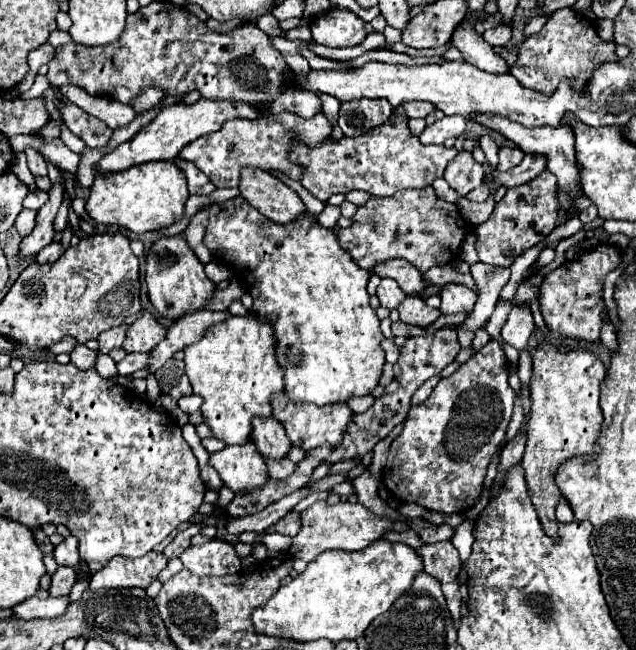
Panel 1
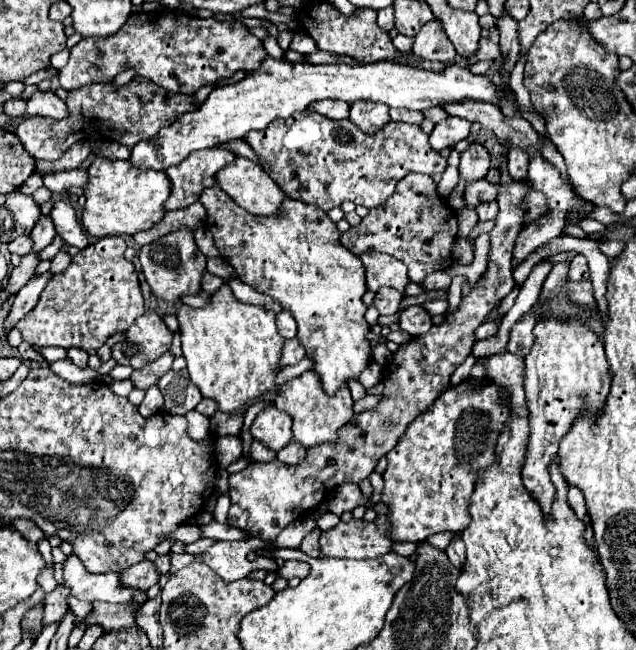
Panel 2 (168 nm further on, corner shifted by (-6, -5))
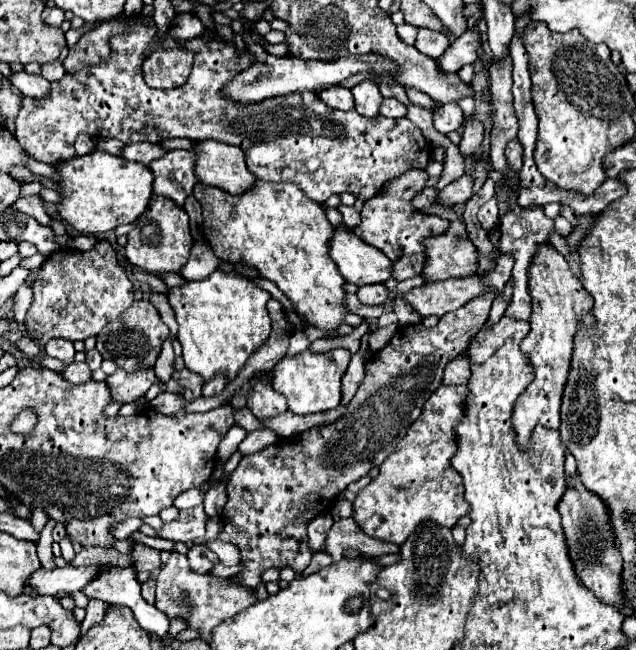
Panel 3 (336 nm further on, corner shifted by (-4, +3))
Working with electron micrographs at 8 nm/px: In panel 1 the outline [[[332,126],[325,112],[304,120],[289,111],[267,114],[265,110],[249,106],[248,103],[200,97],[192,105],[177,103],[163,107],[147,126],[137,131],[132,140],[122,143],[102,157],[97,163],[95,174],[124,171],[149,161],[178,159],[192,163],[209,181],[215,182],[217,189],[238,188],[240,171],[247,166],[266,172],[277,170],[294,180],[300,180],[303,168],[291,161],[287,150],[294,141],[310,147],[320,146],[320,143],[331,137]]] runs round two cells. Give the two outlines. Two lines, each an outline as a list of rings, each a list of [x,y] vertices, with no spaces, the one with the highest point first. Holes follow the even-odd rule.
[[[200,97],[192,105],[177,103],[163,107],[154,119],[137,131],[132,140],[122,143],[114,151],[108,152],[99,163],[97,163],[95,174],[107,174],[124,171],[141,163],[149,161],[176,161],[178,153],[183,150],[188,143],[196,141],[202,135],[220,131],[222,125],[229,119],[244,118],[256,120],[261,115],[266,114],[265,110],[259,110],[248,103],[230,102],[223,99],[206,99]]]
[[[289,111],[278,114],[266,113],[256,120],[229,119],[222,125],[220,131],[202,135],[196,141],[188,143],[188,146],[180,150],[177,159],[192,163],[208,177],[209,181],[215,182],[217,189],[238,188],[240,171],[247,166],[260,168],[266,172],[277,170],[294,180],[300,180],[300,176],[303,176],[303,168],[291,161],[287,150],[291,148],[294,141],[303,142],[305,146],[310,147],[320,146],[320,143],[331,137],[332,126],[325,112],[306,120]]]

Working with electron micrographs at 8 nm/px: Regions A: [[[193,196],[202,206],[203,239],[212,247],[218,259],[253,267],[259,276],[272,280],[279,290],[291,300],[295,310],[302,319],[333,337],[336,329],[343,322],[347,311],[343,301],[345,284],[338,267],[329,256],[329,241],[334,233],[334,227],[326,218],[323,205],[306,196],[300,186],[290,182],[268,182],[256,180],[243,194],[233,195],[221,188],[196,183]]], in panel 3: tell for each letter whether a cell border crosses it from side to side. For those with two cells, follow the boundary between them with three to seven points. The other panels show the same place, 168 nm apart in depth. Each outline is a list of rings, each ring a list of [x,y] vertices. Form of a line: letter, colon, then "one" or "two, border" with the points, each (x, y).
A: one

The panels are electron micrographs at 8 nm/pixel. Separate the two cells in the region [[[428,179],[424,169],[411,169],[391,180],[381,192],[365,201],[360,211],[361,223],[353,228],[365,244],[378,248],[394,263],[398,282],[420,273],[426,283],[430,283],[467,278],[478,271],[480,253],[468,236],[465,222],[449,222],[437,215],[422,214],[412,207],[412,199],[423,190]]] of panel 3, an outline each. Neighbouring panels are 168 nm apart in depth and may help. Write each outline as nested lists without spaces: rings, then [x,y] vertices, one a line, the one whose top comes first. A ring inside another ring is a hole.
[[[411,169],[391,180],[382,187],[381,192],[365,201],[360,211],[361,223],[357,228],[353,228],[356,236],[365,244],[378,248],[394,263],[398,282],[414,278],[421,273],[425,261],[424,240],[444,234],[450,225],[447,219],[422,214],[412,207],[412,199],[423,190],[428,179],[424,169]]]
[[[462,220],[450,222],[444,234],[424,240],[424,247],[425,261],[421,268],[421,274],[426,283],[467,278],[478,271],[480,253],[470,240],[466,224]]]

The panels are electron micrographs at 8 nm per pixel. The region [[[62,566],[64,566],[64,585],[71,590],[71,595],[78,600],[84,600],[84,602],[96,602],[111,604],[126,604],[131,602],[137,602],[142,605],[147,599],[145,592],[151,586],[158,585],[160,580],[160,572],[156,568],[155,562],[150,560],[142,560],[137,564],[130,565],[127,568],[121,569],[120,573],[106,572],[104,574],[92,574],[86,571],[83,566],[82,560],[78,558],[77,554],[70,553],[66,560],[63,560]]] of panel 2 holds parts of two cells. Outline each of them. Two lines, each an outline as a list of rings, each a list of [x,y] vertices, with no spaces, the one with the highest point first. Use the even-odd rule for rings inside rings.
[[[70,553],[61,563],[64,566],[63,584],[71,590],[71,595],[80,601],[111,604],[137,602],[142,605],[147,599],[146,593],[125,588],[119,581],[117,572],[92,574],[86,571],[77,554]]]
[[[150,560],[137,562],[137,564],[121,569],[118,573],[118,579],[121,584],[125,585],[125,588],[133,588],[143,593],[147,592],[146,590],[151,586],[158,585],[160,577],[155,562],[150,562]]]

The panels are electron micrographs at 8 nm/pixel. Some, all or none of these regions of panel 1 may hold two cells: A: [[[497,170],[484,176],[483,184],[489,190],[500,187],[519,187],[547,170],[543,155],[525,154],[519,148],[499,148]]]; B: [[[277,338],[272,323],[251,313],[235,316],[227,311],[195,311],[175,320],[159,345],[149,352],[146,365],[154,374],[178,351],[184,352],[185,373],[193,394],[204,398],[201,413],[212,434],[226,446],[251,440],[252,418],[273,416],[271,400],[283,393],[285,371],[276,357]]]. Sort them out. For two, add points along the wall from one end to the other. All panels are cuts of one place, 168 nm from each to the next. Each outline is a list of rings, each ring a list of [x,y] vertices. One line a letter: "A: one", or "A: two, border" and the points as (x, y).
A: two, border (525, 154), (521, 161), (510, 169), (497, 170)
B: two, border (230, 313), (219, 322), (210, 325), (197, 341), (191, 342), (183, 350)

